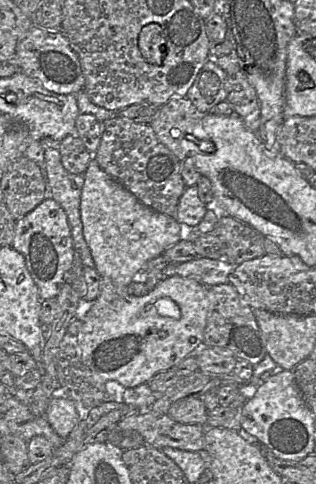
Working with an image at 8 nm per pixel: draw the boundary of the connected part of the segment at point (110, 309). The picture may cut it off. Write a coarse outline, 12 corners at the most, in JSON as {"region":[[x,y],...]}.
{"region":[[94,158],[83,236],[101,276],[76,335],[104,383],[146,384],[205,348],[209,287],[127,286],[181,240]]}

